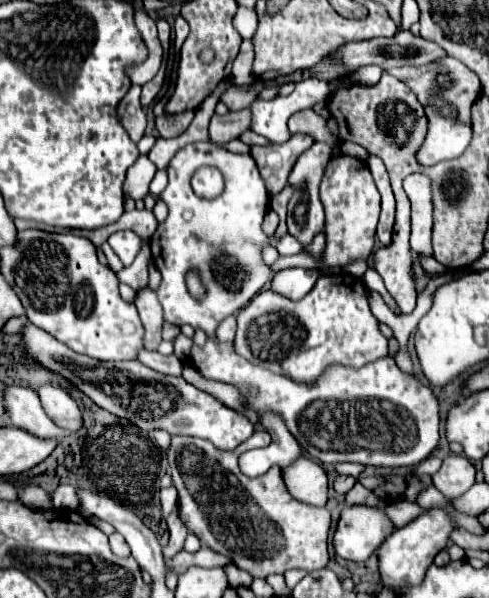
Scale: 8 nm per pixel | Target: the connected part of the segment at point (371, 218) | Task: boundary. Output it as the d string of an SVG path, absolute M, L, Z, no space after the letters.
M347 154L335 156L329 162L329 166L325 170L325 178L321 182L321 200L323 200L323 206L325 206L324 233L326 236L323 262L315 262L307 254L299 252L295 256L279 258L271 266L273 272L279 272L283 268L295 268L295 266L319 268L319 264L333 268L333 266L345 266L345 264L349 264L357 258L367 260L371 256L373 242L375 242L375 228L377 228L377 222L379 222L381 198L379 198L379 192L375 188L375 182L371 178L367 164L363 160L347 156Z

